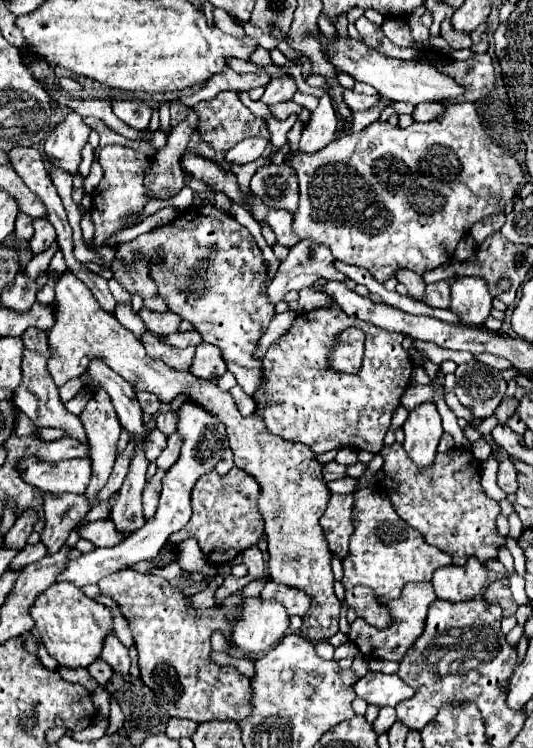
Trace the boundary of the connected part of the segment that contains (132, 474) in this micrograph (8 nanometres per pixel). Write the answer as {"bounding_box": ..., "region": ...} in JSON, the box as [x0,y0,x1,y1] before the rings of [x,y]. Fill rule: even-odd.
{"bounding_box":[110,444,148,532],"region":[[[144,444],[138,446],[136,456],[130,462],[130,470],[128,476],[120,488],[120,498],[112,508],[112,516],[110,520],[116,524],[118,530],[124,532],[134,532],[138,528],[142,528],[144,514],[142,514],[142,490],[146,484],[146,468],[148,468],[148,460],[142,456],[142,448]]]}

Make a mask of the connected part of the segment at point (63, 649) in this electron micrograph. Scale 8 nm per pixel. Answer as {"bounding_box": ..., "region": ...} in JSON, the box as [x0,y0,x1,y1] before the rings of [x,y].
{"bounding_box":[30,582,112,668],"region":[[[56,582],[44,590],[44,594],[38,594],[30,606],[30,614],[48,654],[56,658],[60,666],[68,668],[86,668],[92,664],[100,656],[104,632],[112,630],[112,612],[70,582]]]}

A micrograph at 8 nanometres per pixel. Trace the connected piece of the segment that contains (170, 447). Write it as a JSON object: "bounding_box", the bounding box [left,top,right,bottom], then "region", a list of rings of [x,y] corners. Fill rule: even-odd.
{"bounding_box":[156,434,182,470],"region":[[[178,434],[168,436],[168,444],[166,444],[166,448],[162,450],[162,454],[156,458],[156,466],[158,466],[160,470],[168,470],[168,468],[178,460],[180,446],[182,446],[182,438],[180,438]]]}

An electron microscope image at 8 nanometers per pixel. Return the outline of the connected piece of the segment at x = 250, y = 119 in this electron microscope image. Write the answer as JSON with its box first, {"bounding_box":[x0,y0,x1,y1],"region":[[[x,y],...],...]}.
{"bounding_box":[194,92,266,150],"region":[[[220,92],[216,98],[212,100],[204,100],[198,102],[194,106],[194,110],[198,112],[198,132],[202,134],[202,138],[214,146],[214,150],[230,150],[234,144],[238,144],[244,138],[250,136],[258,136],[258,134],[266,134],[266,122],[258,116],[254,116],[238,98],[236,92]]]}

